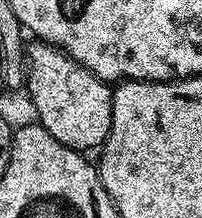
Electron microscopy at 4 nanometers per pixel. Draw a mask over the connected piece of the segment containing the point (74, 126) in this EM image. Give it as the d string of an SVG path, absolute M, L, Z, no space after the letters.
M31 41L25 47L25 94L35 106L34 118L61 145L80 153L102 148L113 121L113 87L99 79L85 65L73 61L52 43Z

